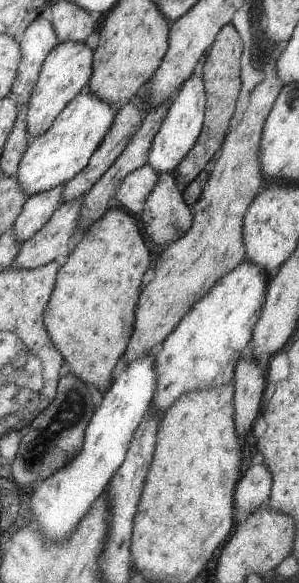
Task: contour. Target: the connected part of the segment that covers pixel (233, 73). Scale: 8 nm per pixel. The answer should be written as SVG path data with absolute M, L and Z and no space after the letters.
M231 22L225 24L221 31L216 35L215 41L209 50L209 54L203 65L204 88L206 91L206 110L204 113L204 126L185 159L176 167L175 177L186 188L182 191L183 199L188 206L192 206L202 194L209 173L205 170L205 165L215 157L219 151L227 132L230 129L229 122L233 118L235 103L239 97L241 89L240 60L243 51L243 40L239 36L235 25Z

